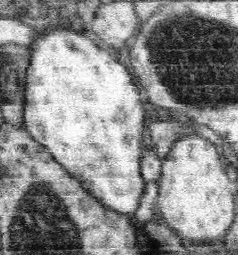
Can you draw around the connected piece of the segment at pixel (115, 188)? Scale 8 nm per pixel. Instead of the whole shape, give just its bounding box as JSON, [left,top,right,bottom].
[24,27,147,216]

